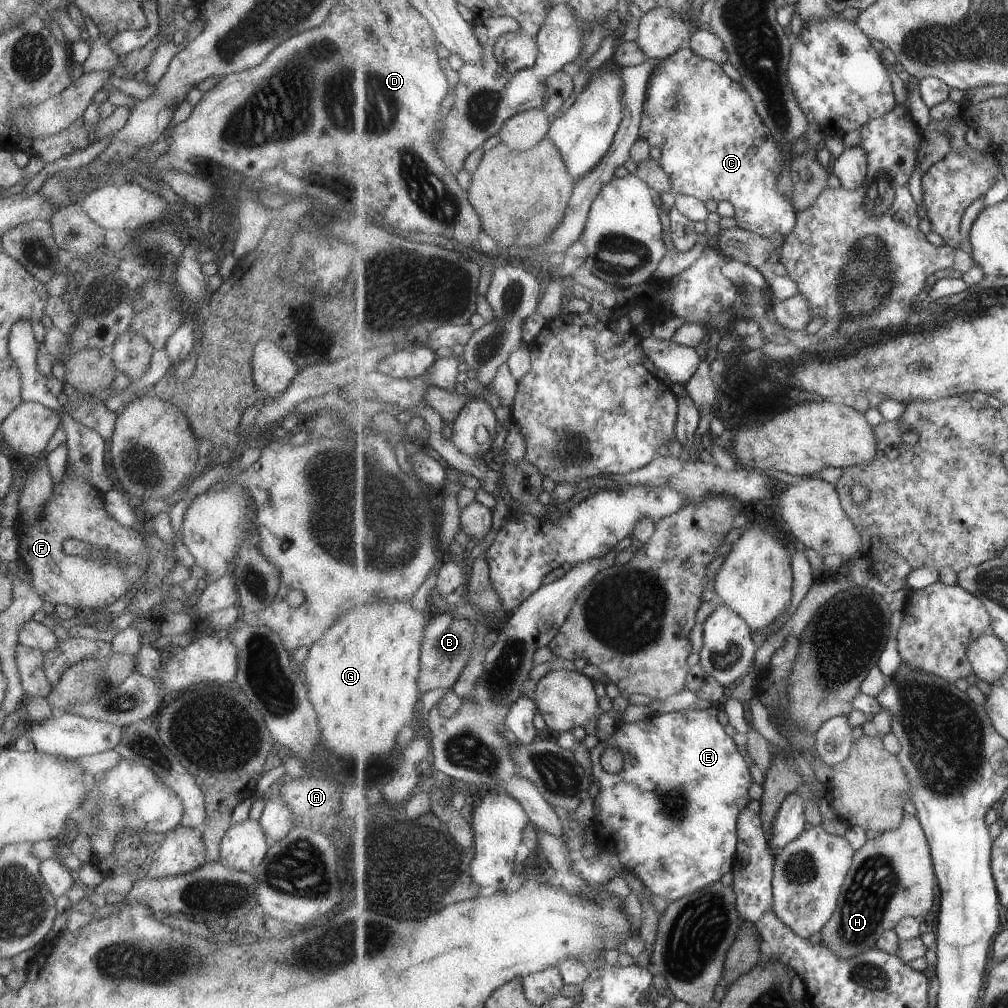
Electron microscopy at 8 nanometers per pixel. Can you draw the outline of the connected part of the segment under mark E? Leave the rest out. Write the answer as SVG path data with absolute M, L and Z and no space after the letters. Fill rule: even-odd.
M708 708L706 710L688 710L688 711L673 711L671 713L662 713L662 714L652 714L648 716L646 719L640 722L634 722L634 723L627 723L625 721L622 721L621 724L617 726L617 730L615 733L605 741L600 741L599 744L591 751L591 758L592 758L592 764L590 766L592 774L594 779L597 779L601 785L601 790L599 791L599 794L594 799L594 810L595 810L595 822L599 822L601 826L604 827L606 832L609 834L610 842L614 842L616 846L610 846L610 848L616 848L618 850L618 856L620 856L620 860L622 860L623 863L625 863L625 868L633 873L637 878L639 878L641 881L643 881L643 884L649 888L653 894L657 894L658 896L662 896L665 899L668 900L668 902L676 902L676 900L680 898L684 898L684 896L688 896L688 894L692 894L694 892L698 892L700 888L706 888L708 884L714 884L715 882L718 882L718 880L722 880L730 870L734 871L734 867L736 866L736 858L739 854L739 844L740 844L740 835L739 835L739 828L740 828L740 815L743 814L744 810L750 806L752 802L752 794L750 794L750 788L754 786L754 776L752 776L752 766L750 766L750 763L748 763L748 760L746 760L746 756L740 752L740 742L736 742L734 740L733 736L730 736L728 732L726 732L726 722L723 713L720 710L717 710L716 708ZM608 748L619 748L620 751L623 753L623 758L625 759L624 767L621 772L618 774L611 774L610 772L606 772L604 770L604 766L602 766L602 754L608 750Z

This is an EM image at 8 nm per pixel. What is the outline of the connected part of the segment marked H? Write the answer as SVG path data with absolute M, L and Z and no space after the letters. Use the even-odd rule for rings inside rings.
M907 814L898 830L891 830L870 839L864 848L857 850L854 864L842 886L838 910L822 930L822 944L834 948L844 958L860 956L872 948L879 948L880 937L887 930L896 929L904 917L923 917L934 910L938 900L938 873L931 841L919 816Z

